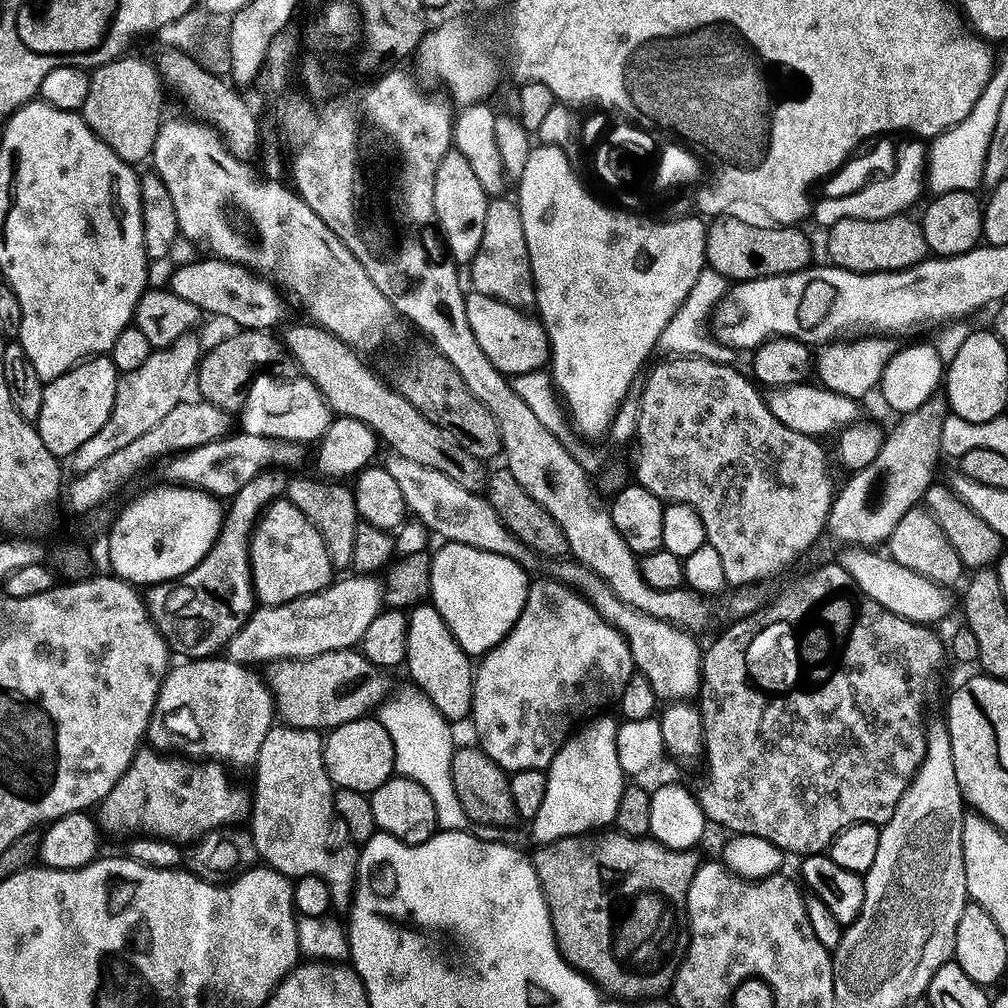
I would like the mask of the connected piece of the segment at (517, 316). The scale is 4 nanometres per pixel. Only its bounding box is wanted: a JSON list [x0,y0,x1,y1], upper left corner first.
[466,292,550,378]

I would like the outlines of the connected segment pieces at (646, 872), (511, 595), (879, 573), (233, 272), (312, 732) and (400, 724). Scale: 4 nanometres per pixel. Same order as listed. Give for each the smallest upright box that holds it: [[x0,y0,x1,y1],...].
[[531,830,702,1002],[430,542,530,658],[836,546,952,626],[166,258,289,330],[250,726,360,910],[378,686,470,830]]

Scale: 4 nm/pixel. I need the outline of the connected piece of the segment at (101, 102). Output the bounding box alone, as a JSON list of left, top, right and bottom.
[82,54,166,165]

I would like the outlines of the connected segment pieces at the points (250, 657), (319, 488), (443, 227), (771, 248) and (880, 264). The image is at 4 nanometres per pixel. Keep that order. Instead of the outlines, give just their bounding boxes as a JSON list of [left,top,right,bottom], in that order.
[[226,574,384,666],[286,476,362,569],[434,150,490,265],[704,214,812,282],[827,214,929,272]]

